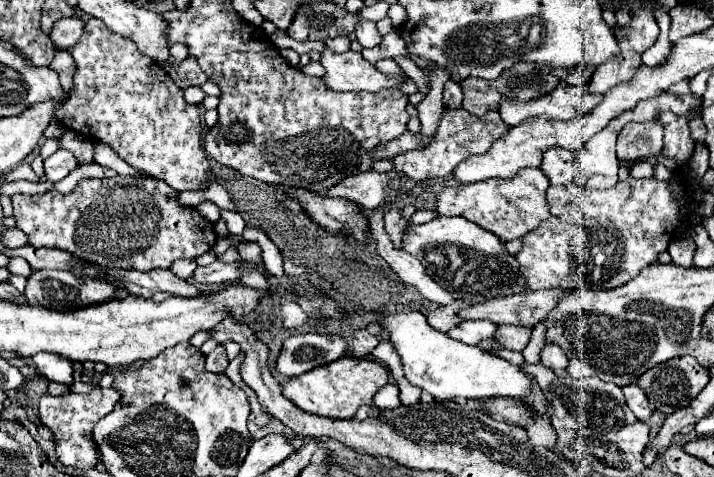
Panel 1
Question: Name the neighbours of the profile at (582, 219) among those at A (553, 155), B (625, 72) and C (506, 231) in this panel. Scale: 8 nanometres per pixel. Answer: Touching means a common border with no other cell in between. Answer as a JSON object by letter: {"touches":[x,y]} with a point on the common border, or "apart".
{"A":{"touches":[560,184]},"B":"apart","C":{"touches":[548,213]}}

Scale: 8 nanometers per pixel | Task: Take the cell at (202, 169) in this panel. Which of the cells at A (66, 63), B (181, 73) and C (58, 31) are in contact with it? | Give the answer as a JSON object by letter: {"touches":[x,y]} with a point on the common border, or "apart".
{"A":{"touches":[74,75]},"B":{"touches":[172,80]},"C":{"touches":[81,34]}}

